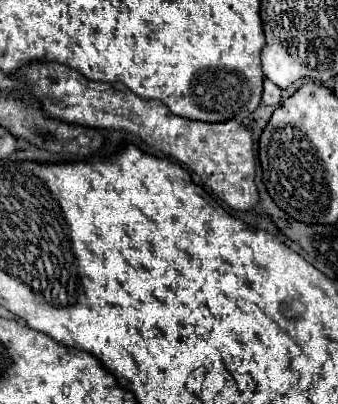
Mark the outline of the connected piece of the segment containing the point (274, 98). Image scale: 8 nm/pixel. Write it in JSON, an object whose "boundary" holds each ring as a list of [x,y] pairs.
{"boundary":[[[265,78],[265,92],[263,92],[263,104],[277,108],[281,104],[281,90],[277,86],[273,86],[273,82],[269,82]]]}

